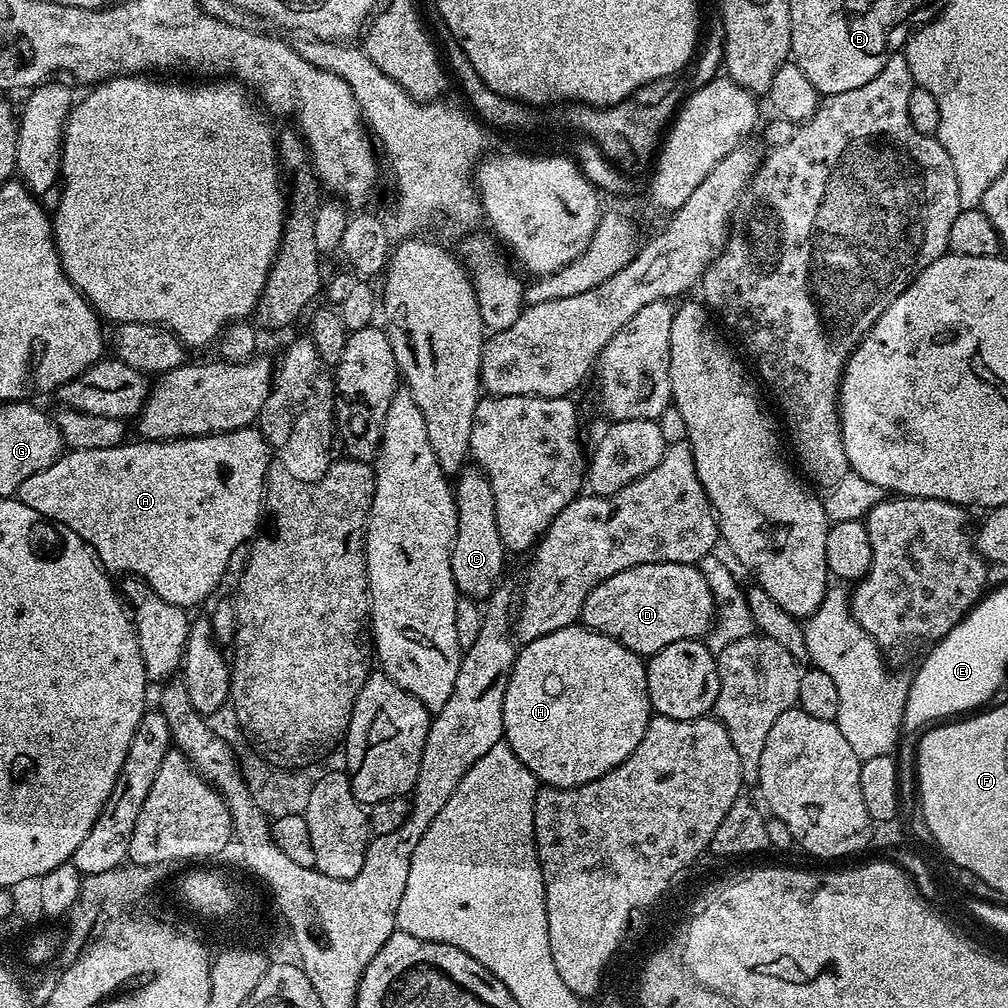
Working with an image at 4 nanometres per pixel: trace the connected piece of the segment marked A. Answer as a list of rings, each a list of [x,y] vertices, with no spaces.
[[[249,426],[246,428],[239,428],[233,432],[222,432],[215,436],[183,436],[181,440],[145,440],[143,438],[137,439],[137,444],[125,442],[118,446],[110,446],[106,450],[68,450],[65,451],[63,456],[59,456],[54,462],[54,466],[50,466],[46,470],[38,470],[38,474],[34,474],[30,478],[26,478],[26,482],[22,482],[22,486],[18,486],[15,494],[15,499],[21,500],[26,506],[30,506],[30,510],[38,510],[38,514],[42,514],[47,520],[52,521],[53,524],[61,524],[70,530],[74,530],[74,534],[78,534],[78,538],[82,538],[85,544],[96,553],[97,560],[109,573],[117,574],[131,574],[139,576],[144,580],[148,576],[225,576],[229,575],[230,570],[228,567],[232,564],[232,555],[239,550],[243,549],[257,535],[256,523],[261,523],[262,513],[265,511],[264,507],[264,490],[268,483],[268,466],[270,463],[270,449],[268,446],[268,439],[261,434],[259,427]]]

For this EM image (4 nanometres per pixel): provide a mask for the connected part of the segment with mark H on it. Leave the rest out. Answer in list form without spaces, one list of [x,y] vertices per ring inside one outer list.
[[[579,622],[566,626],[562,630],[554,630],[554,634],[546,634],[537,640],[529,640],[517,651],[516,660],[512,663],[512,673],[506,686],[506,698],[502,710],[504,740],[514,750],[516,757],[533,772],[541,785],[550,788],[577,788],[586,782],[594,782],[594,778],[602,778],[602,774],[606,774],[622,762],[626,762],[626,758],[630,758],[630,754],[634,754],[634,750],[638,750],[638,742],[642,742],[642,738],[646,734],[648,722],[654,715],[652,703],[648,697],[647,673],[645,661],[637,652],[631,652],[613,636],[595,632],[592,628],[585,628]]]

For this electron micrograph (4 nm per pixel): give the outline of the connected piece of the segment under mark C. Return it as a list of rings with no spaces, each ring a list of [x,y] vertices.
[[[475,466],[465,467],[454,480],[456,498],[456,541],[452,544],[450,570],[460,596],[483,602],[501,583],[506,549],[498,534],[498,514],[494,514],[494,490],[486,474]]]

